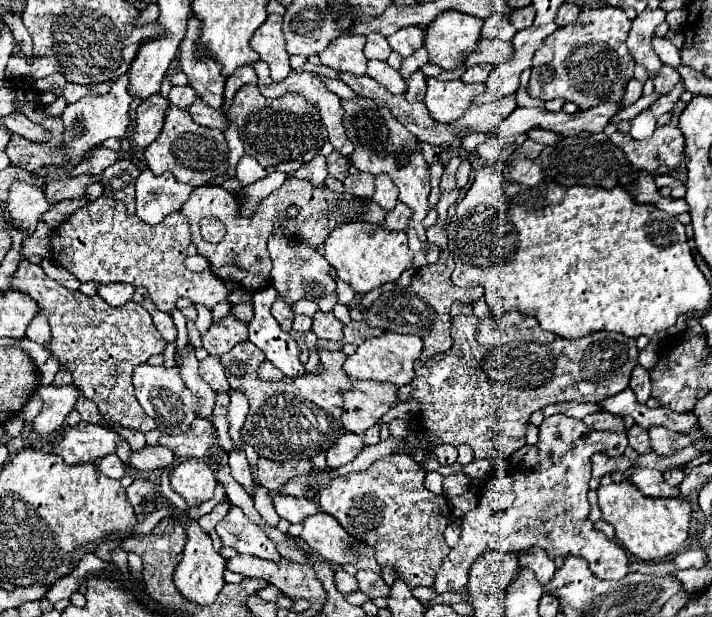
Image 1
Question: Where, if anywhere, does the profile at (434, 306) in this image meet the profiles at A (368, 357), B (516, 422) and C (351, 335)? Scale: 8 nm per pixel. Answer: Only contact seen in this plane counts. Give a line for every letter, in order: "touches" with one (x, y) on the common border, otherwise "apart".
A: touches (409, 333)
B: touches (451, 343)
C: touches (373, 325)

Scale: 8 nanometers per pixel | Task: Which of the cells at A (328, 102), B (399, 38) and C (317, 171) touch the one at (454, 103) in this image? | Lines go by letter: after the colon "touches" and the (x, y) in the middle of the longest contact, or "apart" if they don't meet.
A: apart
B: apart
C: apart

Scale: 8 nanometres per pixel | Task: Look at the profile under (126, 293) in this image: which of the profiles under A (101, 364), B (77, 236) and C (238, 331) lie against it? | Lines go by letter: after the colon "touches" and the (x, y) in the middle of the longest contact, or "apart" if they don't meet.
A: touches (111, 304)
B: touches (119, 282)
C: apart

